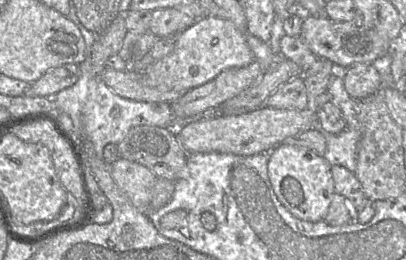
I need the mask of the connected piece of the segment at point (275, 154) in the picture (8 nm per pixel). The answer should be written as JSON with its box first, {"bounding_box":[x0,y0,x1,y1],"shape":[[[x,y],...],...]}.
{"bounding_box":[268,143,335,222],"shape":[[[281,143],[268,153],[268,177],[281,204],[295,217],[310,222],[324,220],[335,193],[331,165],[317,153]]]}

